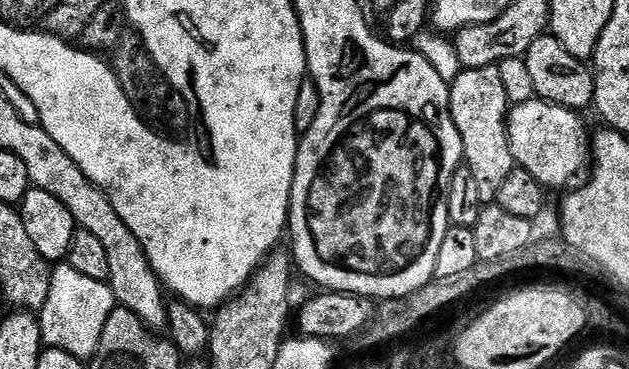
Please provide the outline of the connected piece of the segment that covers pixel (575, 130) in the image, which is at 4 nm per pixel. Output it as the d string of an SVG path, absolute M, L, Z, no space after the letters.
M531 99L514 104L509 110L509 145L513 163L527 170L531 178L539 181L547 190L568 189L573 179L587 168L587 132L578 113L571 108L555 106L546 100Z

